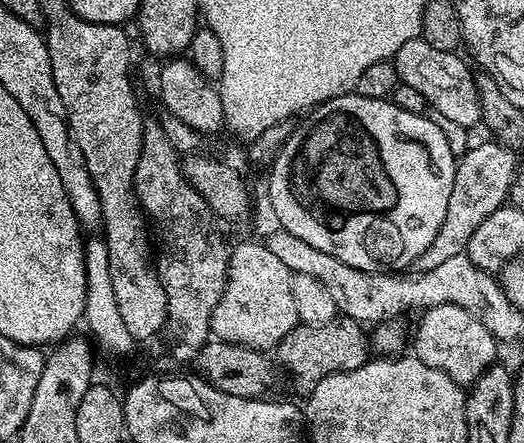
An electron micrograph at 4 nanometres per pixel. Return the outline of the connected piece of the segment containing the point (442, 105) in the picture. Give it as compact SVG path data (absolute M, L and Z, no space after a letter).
M418 36L410 39L410 43L402 43L402 47L398 47L394 64L400 76L400 84L414 87L421 95L426 95L431 109L440 111L451 122L467 127L479 126L480 93L476 89L473 70L468 70L469 62L464 62L460 56L459 52L438 51L430 47L423 36Z

